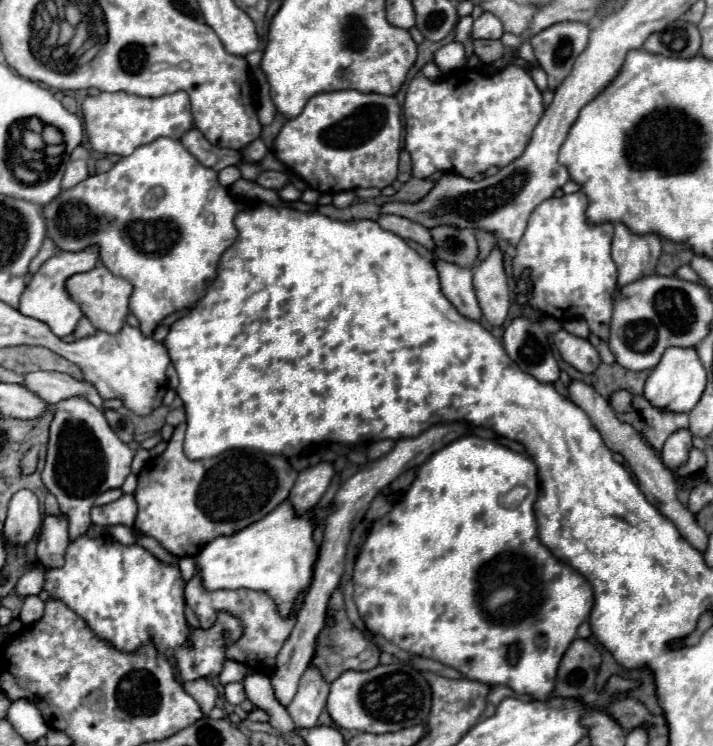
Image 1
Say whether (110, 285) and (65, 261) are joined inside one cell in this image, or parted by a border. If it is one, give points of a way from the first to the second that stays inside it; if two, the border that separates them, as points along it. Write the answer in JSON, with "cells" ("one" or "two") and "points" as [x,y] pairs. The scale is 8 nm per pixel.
{"cells":"two","points":[[83,316],[80,305],[69,295],[66,282],[76,274],[83,274],[84,272],[96,269],[96,266],[101,263]]}

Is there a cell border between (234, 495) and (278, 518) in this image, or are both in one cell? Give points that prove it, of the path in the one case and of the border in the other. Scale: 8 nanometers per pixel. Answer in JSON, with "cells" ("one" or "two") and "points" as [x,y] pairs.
{"cells":"two","points":[[226,536],[232,536],[232,534],[247,528],[250,524],[256,523],[260,518],[264,518],[264,516],[272,512],[278,504],[288,499]]}

